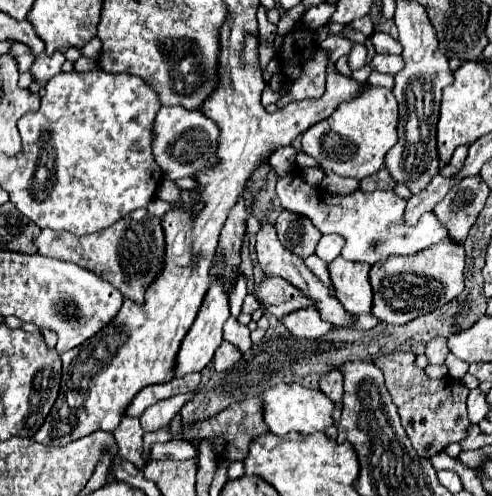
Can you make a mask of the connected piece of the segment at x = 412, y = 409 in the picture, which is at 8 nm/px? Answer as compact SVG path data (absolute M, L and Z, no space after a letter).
M401 352L401 354L393 354L393 358L379 358L377 366L385 374L387 390L399 408L403 428L413 448L417 450L419 456L431 458L433 454L441 452L447 444L465 438L465 430L471 426L465 408L469 390L459 380L449 376L441 380L431 380L413 362L415 362L415 354Z

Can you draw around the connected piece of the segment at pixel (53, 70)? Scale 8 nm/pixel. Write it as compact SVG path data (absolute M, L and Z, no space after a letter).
M55 52L51 56L41 54L41 58L35 58L35 62L31 66L31 74L33 74L35 82L43 84L43 82L51 80L55 74L61 72L63 62L65 62L65 54L63 52Z

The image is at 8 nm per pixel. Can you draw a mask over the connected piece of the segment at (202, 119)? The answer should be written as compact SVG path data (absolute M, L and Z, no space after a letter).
M163 106L157 112L157 144L153 144L153 154L161 166L165 178L197 178L199 172L211 170L219 164L217 146L221 130L217 122L207 118L201 110L185 110L183 106Z

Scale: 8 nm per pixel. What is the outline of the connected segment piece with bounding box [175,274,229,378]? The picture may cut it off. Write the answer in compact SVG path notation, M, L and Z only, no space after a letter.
M213 274L211 288L205 294L203 306L201 306L189 334L185 336L185 342L181 342L181 354L177 354L177 374L175 374L177 378L181 378L189 372L201 372L213 360L215 350L223 342L223 324L227 318L229 318L229 296L225 292L225 280L221 278L221 274Z

